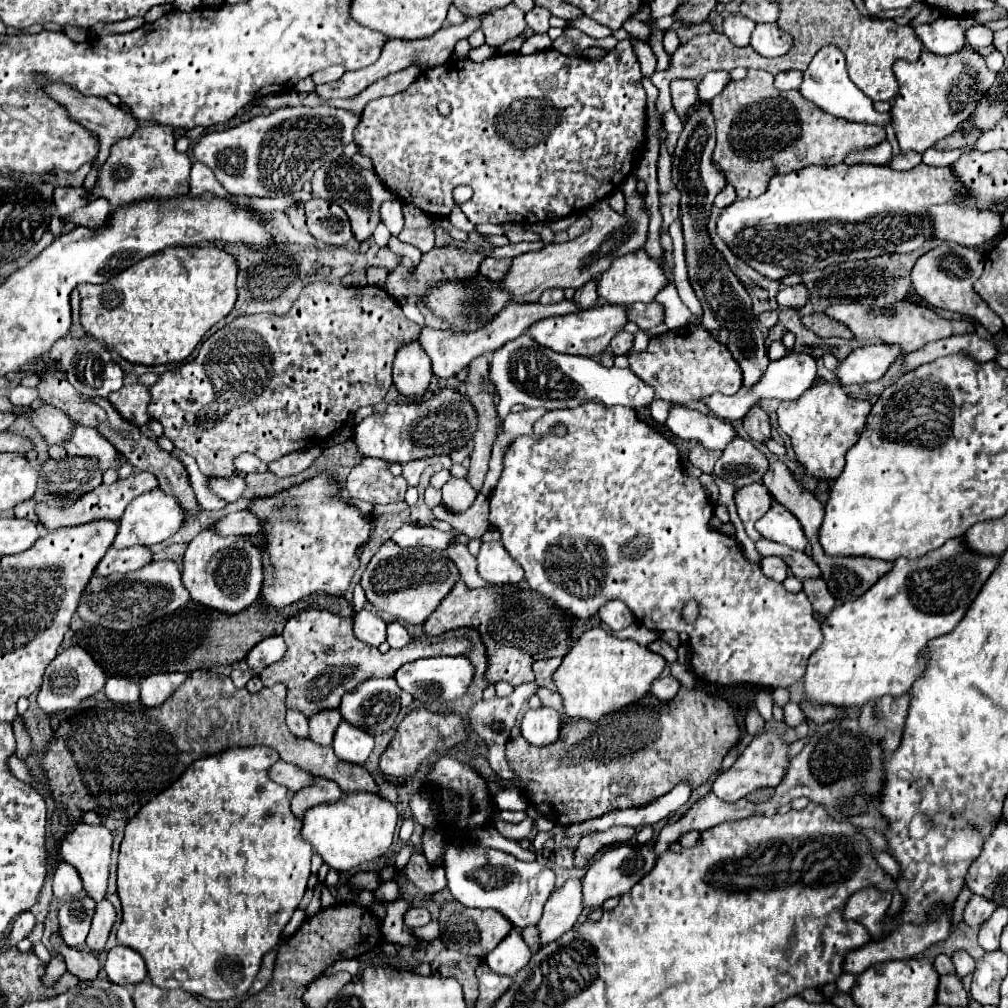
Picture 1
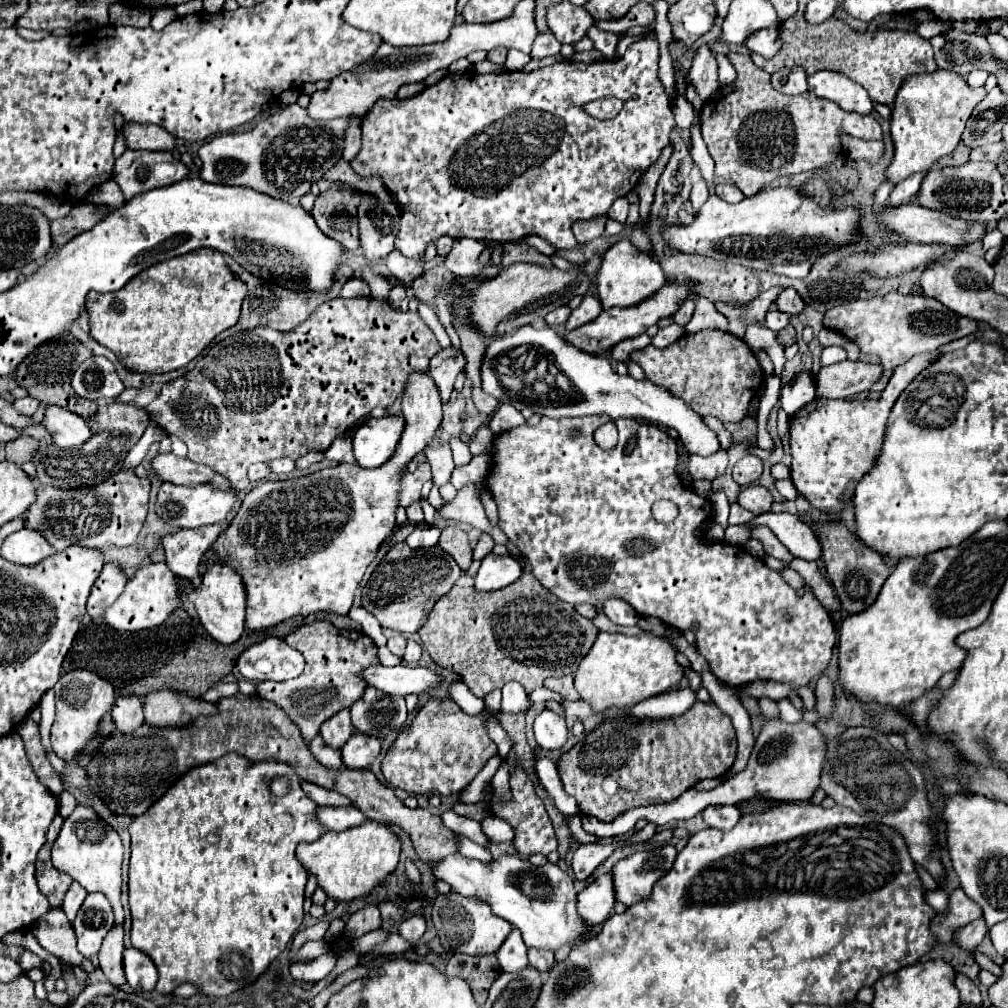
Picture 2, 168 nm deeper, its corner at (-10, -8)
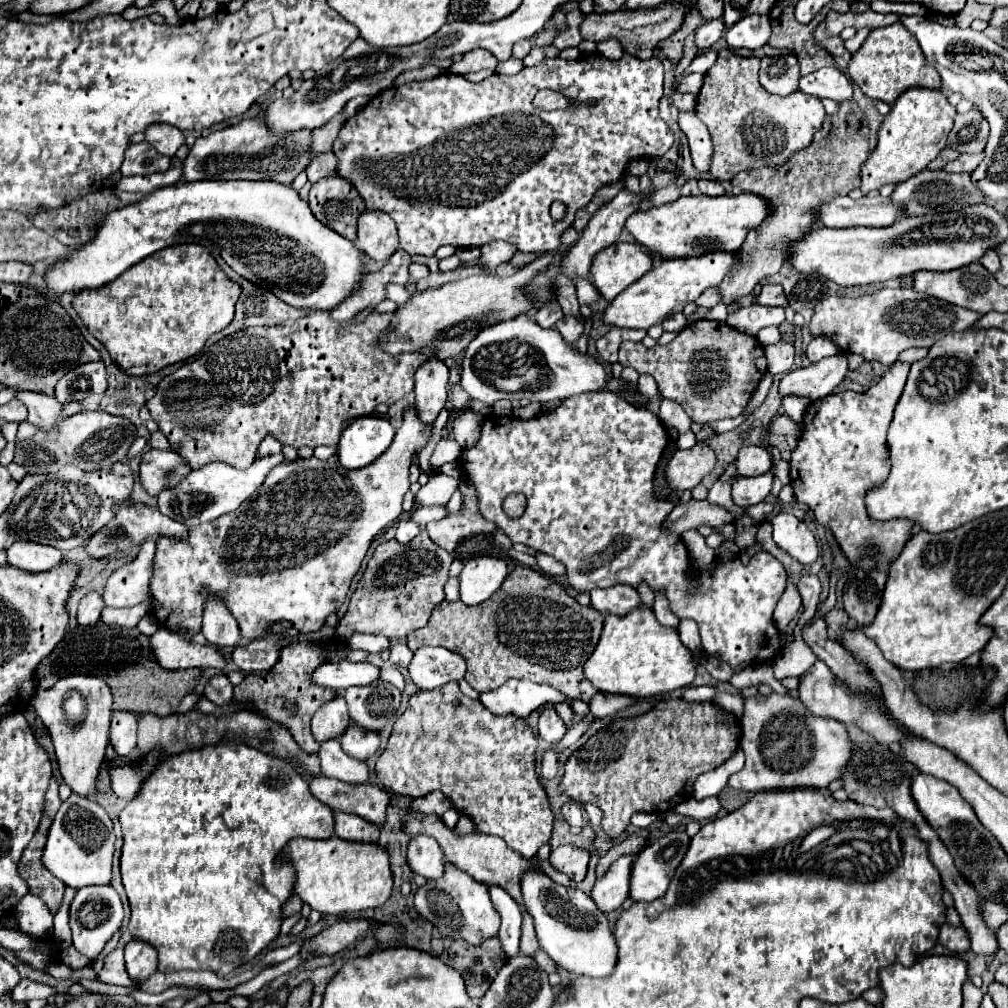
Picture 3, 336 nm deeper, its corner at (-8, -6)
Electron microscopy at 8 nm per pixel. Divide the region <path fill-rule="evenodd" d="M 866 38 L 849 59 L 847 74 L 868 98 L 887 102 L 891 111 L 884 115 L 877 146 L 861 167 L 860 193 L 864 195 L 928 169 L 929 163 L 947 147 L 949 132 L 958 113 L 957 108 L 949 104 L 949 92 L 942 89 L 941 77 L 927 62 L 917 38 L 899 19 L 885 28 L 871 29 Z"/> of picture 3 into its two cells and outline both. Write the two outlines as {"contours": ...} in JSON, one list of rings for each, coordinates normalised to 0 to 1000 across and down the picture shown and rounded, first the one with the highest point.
{"contours":[[[[892,19],[878,28],[864,29],[859,38],[842,59],[840,73],[864,99],[886,104],[890,96],[901,87],[935,87],[935,79],[930,69],[920,62],[908,35],[901,32]]],[[[904,86],[890,96],[884,104],[884,110],[877,114],[870,145],[855,163],[854,192],[872,189],[876,184],[896,181],[914,169],[921,168],[922,162],[939,146],[941,131],[945,128],[950,112],[949,107],[941,103],[940,93],[935,87]]]]}

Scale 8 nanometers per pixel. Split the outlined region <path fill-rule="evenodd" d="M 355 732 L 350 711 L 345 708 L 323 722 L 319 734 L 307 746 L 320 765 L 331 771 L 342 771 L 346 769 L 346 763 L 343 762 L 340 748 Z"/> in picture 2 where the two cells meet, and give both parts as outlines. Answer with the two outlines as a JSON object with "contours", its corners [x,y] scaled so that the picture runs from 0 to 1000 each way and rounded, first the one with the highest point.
{"contours":[[[[342,702],[320,716],[316,729],[325,740],[337,743],[352,726],[353,722],[349,719],[347,705]]],[[[316,728],[313,730],[312,734],[305,737],[305,740],[313,750],[313,755],[317,756],[317,759],[322,760],[322,762],[333,766],[343,763],[343,757],[340,756],[337,743],[325,740]]]]}

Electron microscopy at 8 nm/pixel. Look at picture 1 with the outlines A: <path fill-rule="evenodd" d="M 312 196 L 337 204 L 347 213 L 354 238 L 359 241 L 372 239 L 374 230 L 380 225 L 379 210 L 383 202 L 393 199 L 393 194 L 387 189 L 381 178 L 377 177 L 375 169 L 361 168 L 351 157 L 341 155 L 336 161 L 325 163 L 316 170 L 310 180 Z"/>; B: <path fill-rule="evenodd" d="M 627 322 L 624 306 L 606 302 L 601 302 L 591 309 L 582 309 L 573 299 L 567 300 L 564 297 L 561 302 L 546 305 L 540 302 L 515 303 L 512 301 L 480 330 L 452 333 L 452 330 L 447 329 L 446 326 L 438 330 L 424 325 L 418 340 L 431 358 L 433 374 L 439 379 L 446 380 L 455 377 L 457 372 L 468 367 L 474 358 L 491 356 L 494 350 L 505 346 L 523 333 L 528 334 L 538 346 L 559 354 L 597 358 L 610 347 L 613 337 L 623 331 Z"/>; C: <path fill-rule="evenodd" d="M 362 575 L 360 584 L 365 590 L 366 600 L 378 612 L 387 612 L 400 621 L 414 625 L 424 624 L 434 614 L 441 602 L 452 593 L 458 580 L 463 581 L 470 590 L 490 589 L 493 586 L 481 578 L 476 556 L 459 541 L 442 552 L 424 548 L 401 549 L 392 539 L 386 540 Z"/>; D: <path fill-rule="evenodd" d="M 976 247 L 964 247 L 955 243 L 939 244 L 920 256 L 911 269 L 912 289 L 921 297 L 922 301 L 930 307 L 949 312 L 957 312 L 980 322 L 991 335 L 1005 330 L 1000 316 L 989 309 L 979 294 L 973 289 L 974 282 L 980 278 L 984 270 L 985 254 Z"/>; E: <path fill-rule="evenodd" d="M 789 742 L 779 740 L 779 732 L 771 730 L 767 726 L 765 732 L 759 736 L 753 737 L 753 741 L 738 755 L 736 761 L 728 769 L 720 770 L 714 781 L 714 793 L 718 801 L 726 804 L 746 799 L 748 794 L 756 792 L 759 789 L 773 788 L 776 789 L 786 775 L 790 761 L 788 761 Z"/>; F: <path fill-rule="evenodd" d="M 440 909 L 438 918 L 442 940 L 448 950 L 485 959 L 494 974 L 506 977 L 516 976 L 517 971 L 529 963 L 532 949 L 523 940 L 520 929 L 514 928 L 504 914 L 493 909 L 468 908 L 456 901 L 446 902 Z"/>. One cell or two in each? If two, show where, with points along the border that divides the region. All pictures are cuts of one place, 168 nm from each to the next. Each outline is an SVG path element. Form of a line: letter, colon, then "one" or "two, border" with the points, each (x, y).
A: one
B: two, border (582, 310), (544, 317), (535, 321), (526, 332)
C: two, border (445, 552), (456, 567), (460, 579)
D: one
E: one
F: two, border (514, 929), (499, 943), (485, 958)

